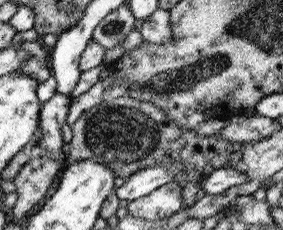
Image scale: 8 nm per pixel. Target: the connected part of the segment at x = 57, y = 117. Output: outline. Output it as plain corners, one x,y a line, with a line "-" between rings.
55,93
53,97
42,103
39,112
39,128
43,136
35,148
37,156
50,156
50,158
64,159
61,153
63,145
63,125
66,124
72,95

